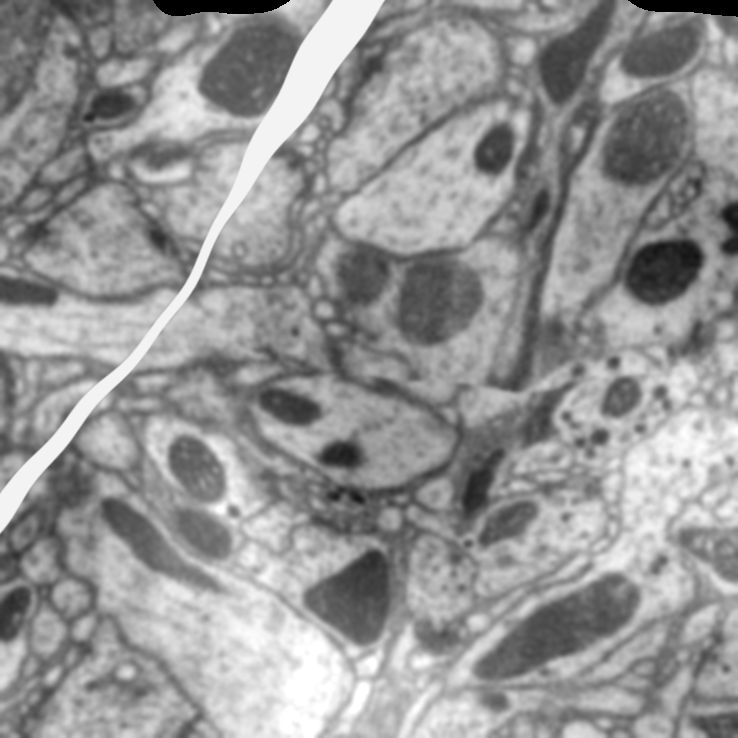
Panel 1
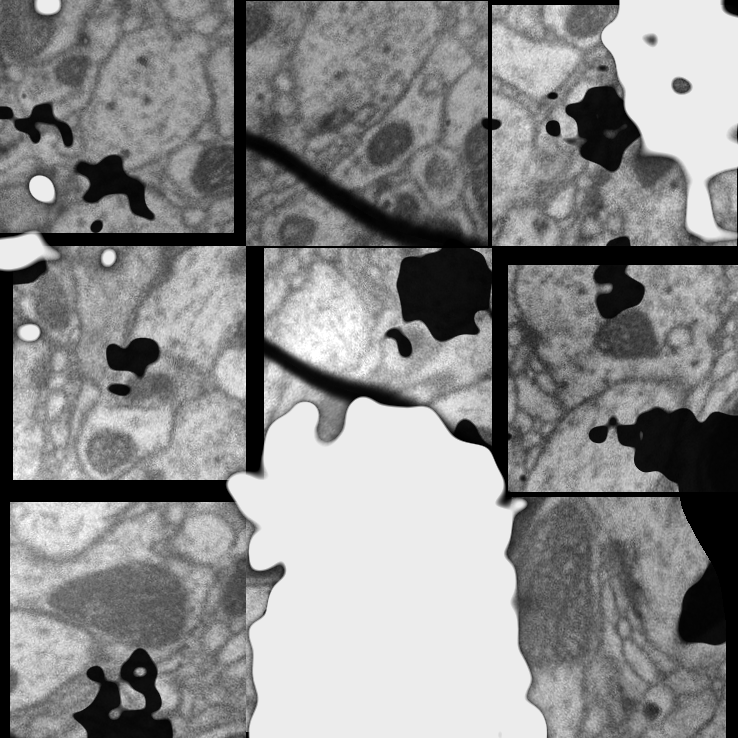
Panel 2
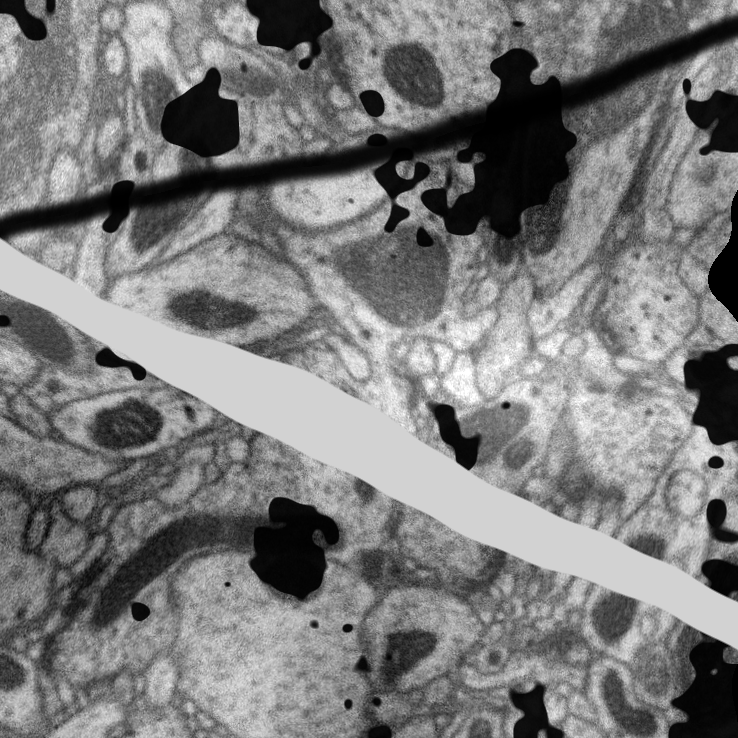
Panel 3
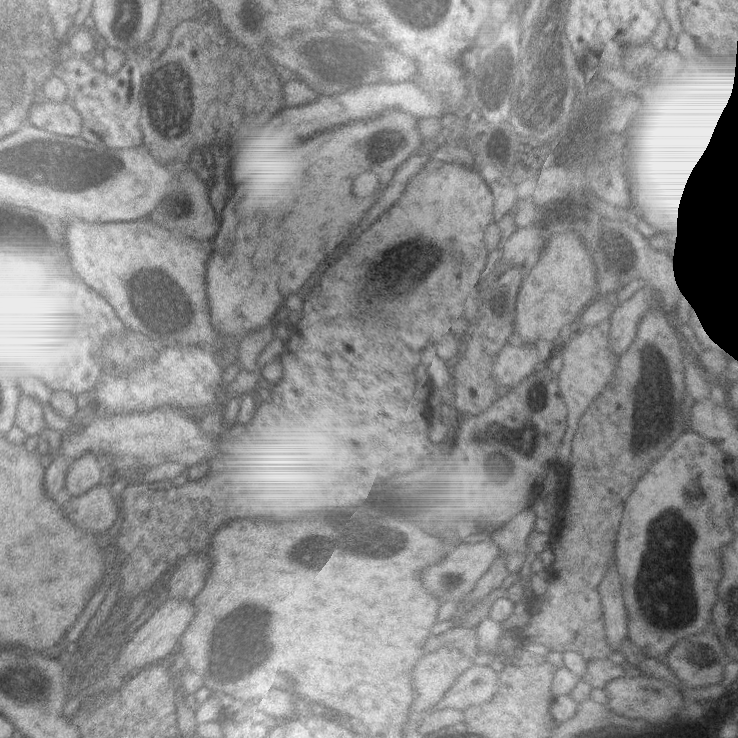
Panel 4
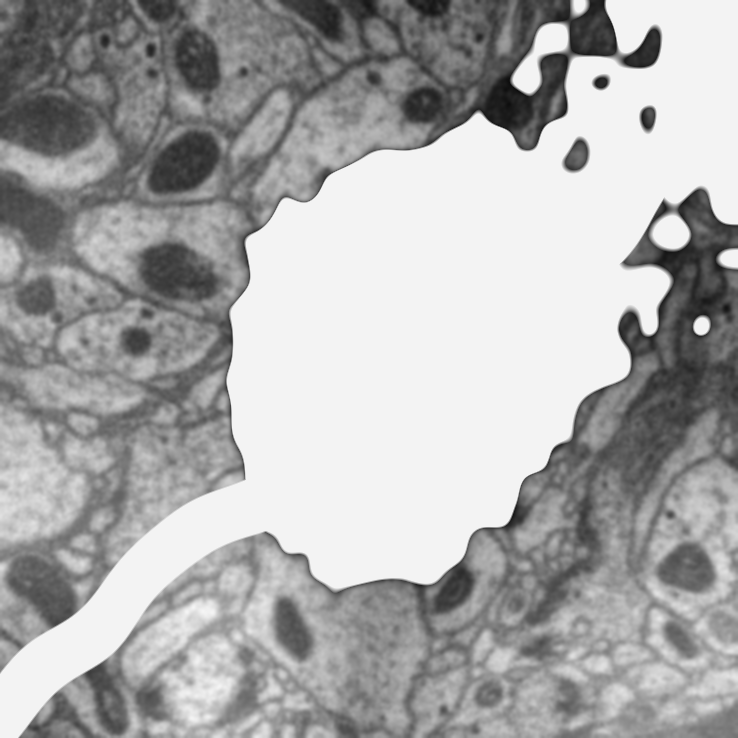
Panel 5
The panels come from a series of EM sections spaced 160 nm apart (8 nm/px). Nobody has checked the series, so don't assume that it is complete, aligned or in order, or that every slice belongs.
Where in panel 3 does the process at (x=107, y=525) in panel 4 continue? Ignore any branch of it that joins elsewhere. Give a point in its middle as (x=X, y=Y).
(x=69, y=542)

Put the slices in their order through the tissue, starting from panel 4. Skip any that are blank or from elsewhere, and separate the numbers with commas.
4, 5, 3, 2, 1

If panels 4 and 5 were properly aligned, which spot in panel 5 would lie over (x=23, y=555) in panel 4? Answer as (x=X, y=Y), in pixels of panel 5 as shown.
(x=51, y=477)

